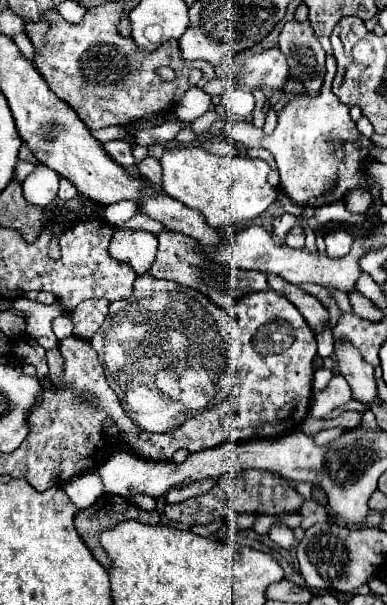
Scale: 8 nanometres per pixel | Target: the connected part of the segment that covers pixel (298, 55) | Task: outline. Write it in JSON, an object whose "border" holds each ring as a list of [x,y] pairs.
{"border":[[[288,21],[278,39],[280,51],[288,57],[288,67],[290,67],[290,79],[302,85],[300,95],[288,95],[284,93],[282,99],[288,103],[292,99],[300,97],[312,97],[320,91],[322,81],[324,81],[324,49],[318,43],[316,35],[312,33],[312,27],[308,21],[298,23],[298,21]]]}

